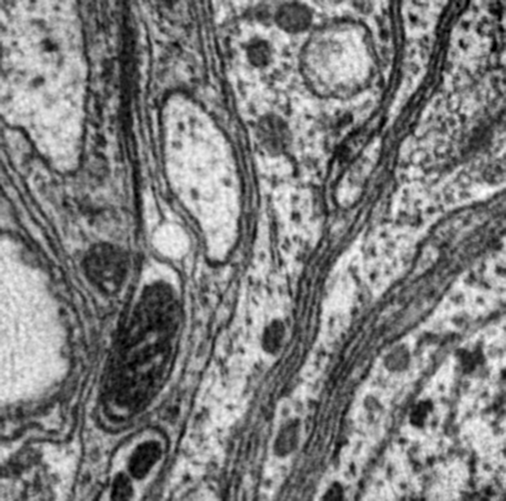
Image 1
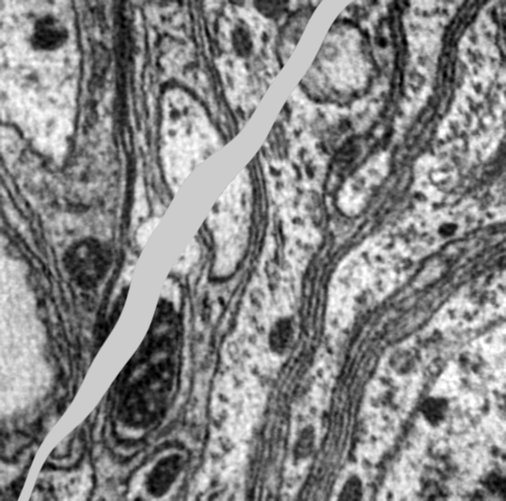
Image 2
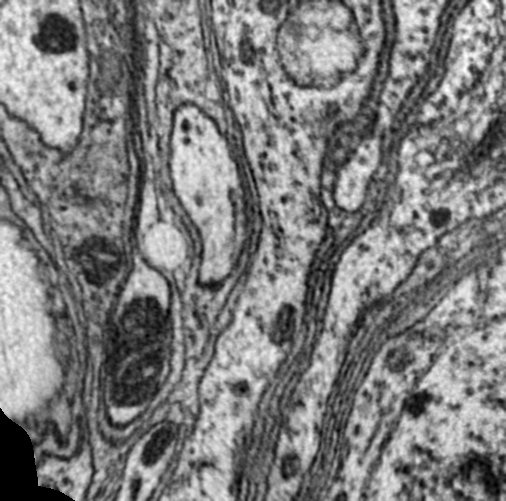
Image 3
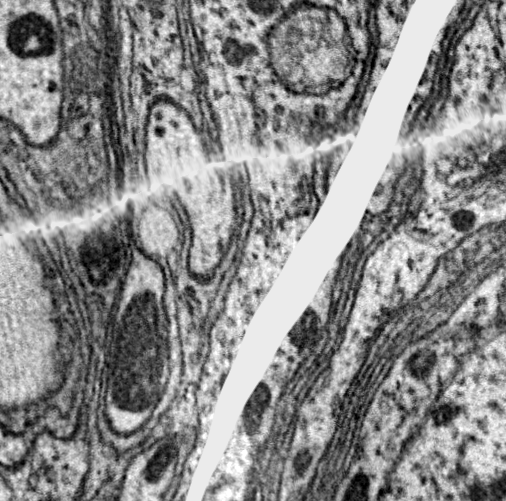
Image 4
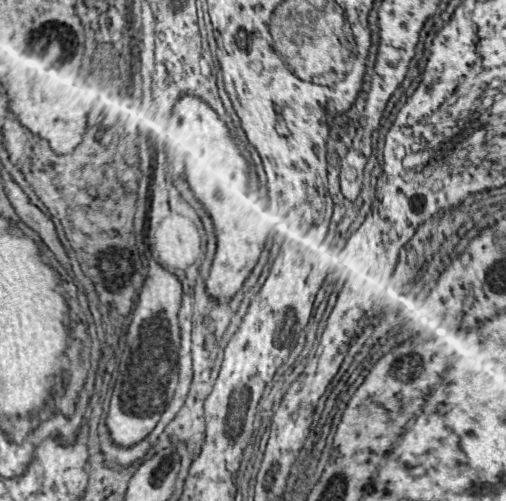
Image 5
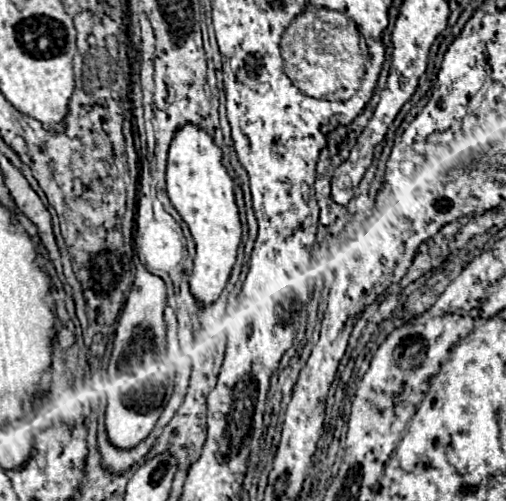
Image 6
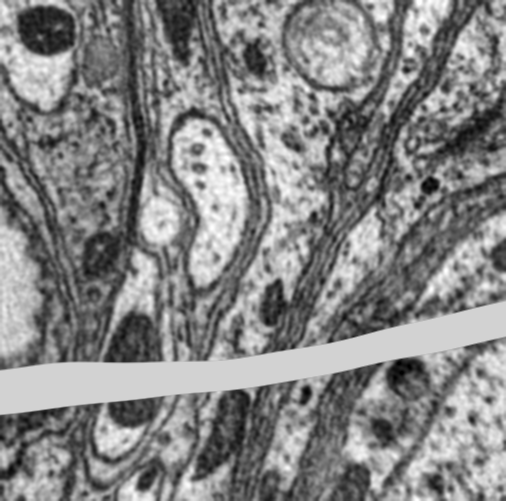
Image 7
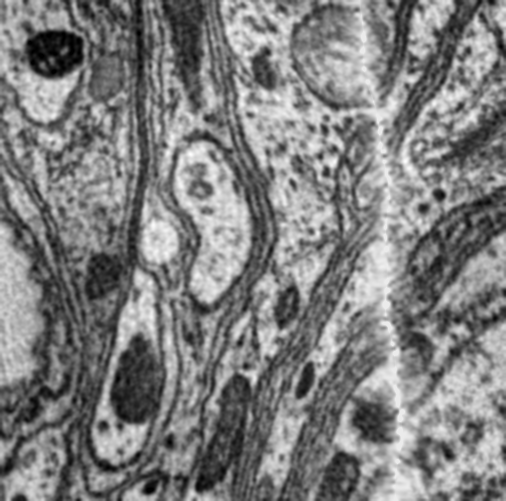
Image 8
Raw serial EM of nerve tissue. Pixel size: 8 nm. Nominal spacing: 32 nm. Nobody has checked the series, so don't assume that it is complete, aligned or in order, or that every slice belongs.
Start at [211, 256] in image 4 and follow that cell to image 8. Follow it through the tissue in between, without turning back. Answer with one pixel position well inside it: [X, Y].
[207, 191]

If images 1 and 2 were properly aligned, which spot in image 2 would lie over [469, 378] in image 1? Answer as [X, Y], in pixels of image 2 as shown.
[474, 380]

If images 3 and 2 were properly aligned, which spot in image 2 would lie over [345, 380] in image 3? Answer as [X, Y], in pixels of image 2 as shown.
[350, 376]

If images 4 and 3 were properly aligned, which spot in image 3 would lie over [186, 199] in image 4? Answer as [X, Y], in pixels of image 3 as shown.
[197, 217]

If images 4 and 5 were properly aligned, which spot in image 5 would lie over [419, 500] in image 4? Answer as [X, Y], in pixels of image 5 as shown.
[410, 498]

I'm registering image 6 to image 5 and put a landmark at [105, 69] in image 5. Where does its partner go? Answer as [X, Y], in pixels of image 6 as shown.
[101, 72]

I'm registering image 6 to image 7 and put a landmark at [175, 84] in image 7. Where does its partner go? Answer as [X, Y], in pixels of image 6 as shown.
[175, 99]

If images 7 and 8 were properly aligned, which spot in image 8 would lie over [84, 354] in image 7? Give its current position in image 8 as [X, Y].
[90, 378]

